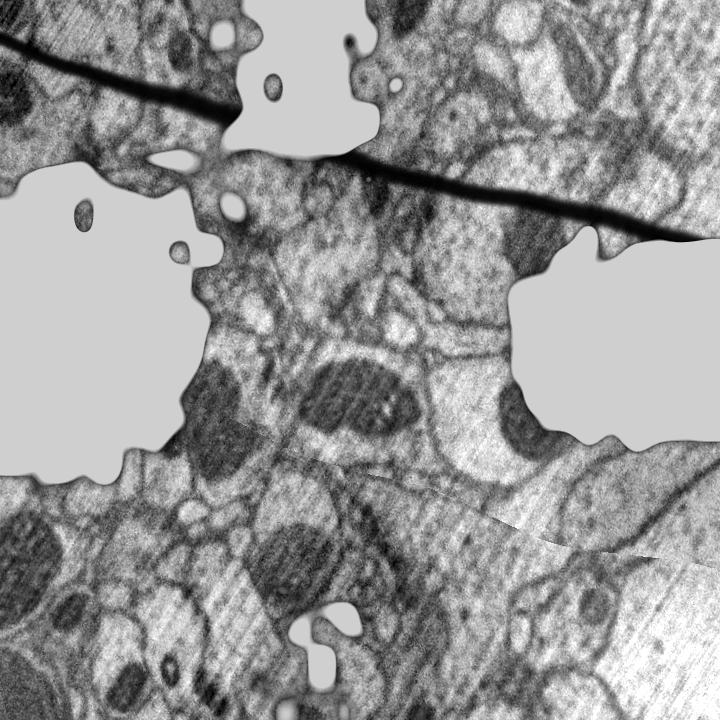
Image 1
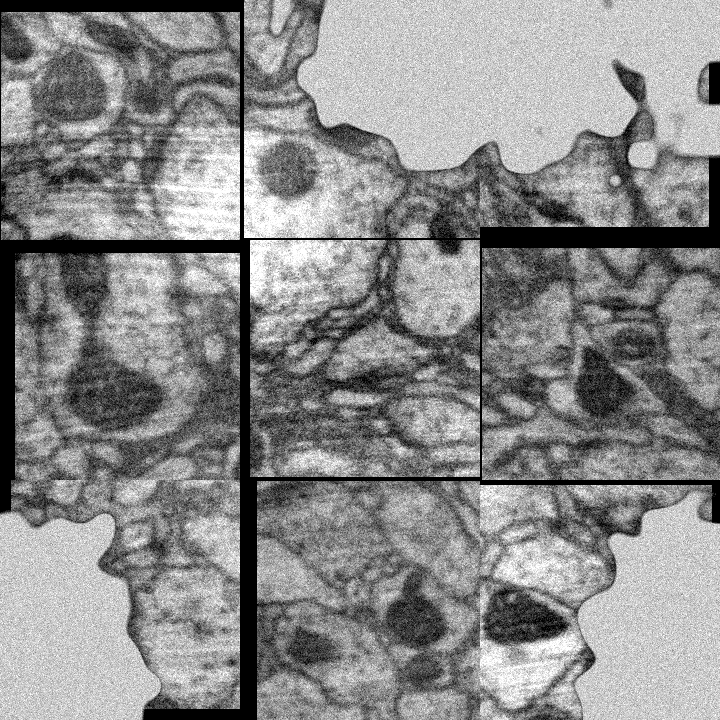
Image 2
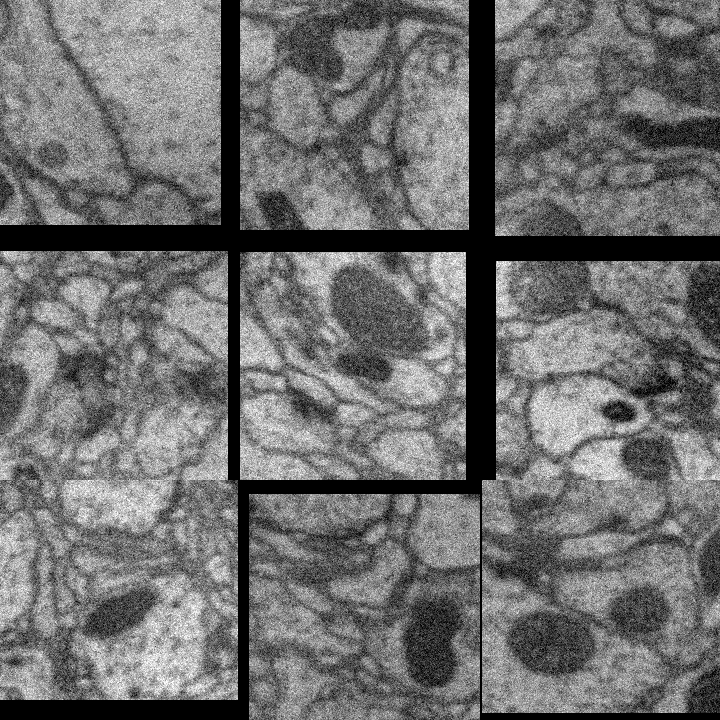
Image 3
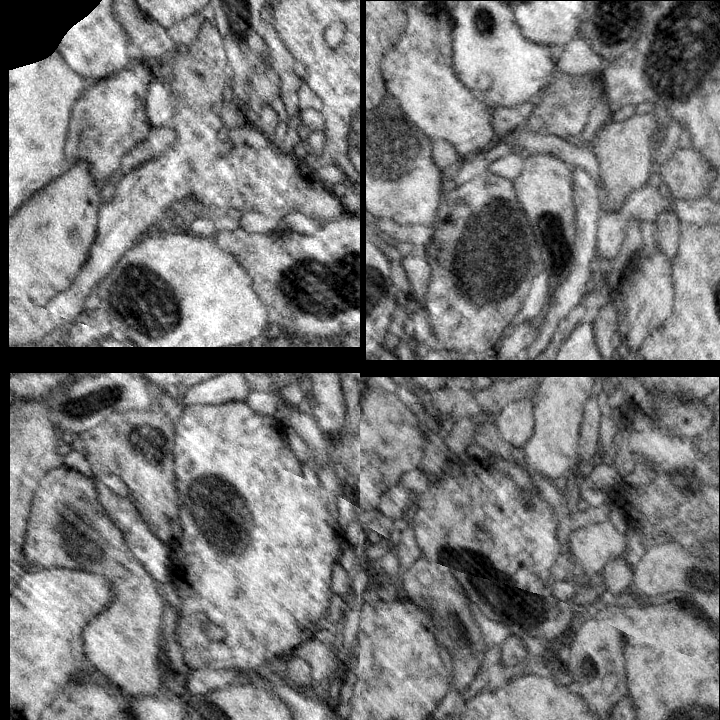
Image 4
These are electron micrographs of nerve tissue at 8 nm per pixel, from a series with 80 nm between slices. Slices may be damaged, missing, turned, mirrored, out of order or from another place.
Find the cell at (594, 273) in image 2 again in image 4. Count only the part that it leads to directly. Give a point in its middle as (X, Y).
(109, 119)

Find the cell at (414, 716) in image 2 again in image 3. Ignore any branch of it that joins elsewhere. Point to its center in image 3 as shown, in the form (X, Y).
(416, 454)

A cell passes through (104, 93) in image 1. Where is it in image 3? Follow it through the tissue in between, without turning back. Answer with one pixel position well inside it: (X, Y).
(86, 295)

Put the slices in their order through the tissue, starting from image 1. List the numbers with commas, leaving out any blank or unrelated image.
1, 4, 3, 2

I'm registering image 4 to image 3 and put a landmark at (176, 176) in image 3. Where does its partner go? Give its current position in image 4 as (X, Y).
(62, 122)

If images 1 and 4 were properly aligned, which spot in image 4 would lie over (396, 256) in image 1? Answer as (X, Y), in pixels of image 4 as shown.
(312, 453)

